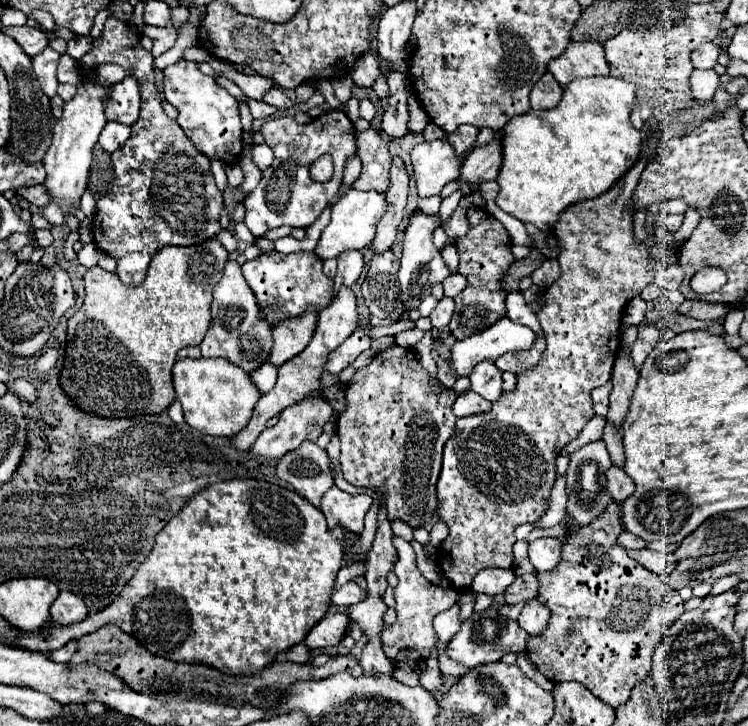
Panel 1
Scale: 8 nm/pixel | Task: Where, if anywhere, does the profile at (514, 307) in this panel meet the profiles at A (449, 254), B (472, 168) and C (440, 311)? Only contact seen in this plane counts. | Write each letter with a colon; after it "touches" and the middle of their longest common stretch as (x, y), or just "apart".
A: apart
B: apart
C: apart

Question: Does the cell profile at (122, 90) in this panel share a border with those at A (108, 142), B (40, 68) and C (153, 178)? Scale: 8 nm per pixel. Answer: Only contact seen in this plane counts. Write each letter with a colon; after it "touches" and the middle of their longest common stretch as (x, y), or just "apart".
A: touches (120, 122)
B: apart
C: touches (140, 96)

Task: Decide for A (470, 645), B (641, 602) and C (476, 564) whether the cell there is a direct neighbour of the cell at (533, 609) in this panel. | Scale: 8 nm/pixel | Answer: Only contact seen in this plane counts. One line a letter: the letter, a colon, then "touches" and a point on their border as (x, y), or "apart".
A: touches (522, 628)
B: touches (547, 620)
C: apart

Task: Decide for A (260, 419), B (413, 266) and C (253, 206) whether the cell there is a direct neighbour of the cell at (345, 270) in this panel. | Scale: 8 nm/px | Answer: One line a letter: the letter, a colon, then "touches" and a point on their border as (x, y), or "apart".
A: touches (340, 287)
B: apart
C: apart

